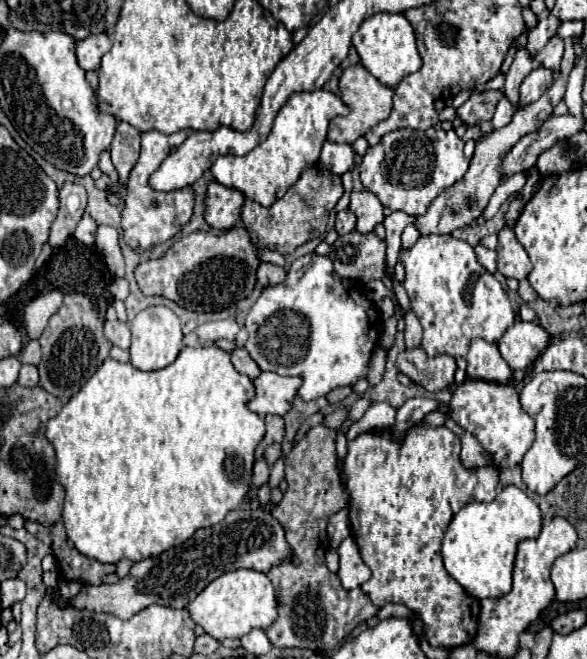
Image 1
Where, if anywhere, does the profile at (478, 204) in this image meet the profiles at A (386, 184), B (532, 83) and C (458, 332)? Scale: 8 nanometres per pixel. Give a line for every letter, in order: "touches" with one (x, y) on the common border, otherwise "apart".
A: touches (444, 190)
B: touches (544, 92)
C: touches (436, 234)

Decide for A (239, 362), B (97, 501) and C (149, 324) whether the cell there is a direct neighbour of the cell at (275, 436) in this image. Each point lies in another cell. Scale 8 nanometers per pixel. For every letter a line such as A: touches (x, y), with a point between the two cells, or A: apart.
A: apart
B: touches (262, 438)
C: apart

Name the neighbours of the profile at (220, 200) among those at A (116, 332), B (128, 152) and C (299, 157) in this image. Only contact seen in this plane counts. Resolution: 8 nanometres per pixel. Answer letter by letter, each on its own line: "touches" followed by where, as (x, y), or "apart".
A: apart
B: apart
C: touches (230, 187)

